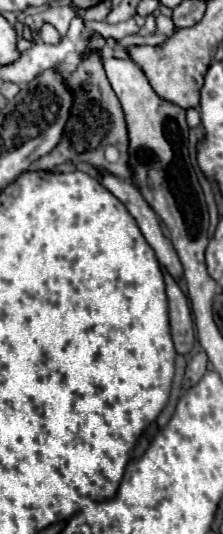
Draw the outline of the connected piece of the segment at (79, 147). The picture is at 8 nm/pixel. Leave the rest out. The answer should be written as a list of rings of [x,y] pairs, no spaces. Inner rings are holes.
[[[94,36],[92,42],[88,44],[88,48],[94,48],[94,52],[90,54],[90,58],[82,60],[78,70],[74,74],[70,74],[68,86],[72,88],[72,92],[76,92],[76,104],[72,108],[72,116],[66,124],[64,136],[60,140],[60,144],[48,154],[42,156],[40,160],[32,162],[28,170],[54,170],[54,166],[62,164],[62,162],[86,162],[86,164],[94,164],[98,168],[104,168],[108,172],[112,172],[114,176],[122,178],[122,180],[130,180],[134,182],[134,174],[132,168],[128,164],[128,130],[126,130],[126,120],[120,108],[120,102],[116,98],[116,94],[112,92],[104,68],[100,64],[100,50],[106,42],[100,36]],[[106,146],[116,146],[120,150],[120,160],[110,164],[104,158],[104,148]]]

